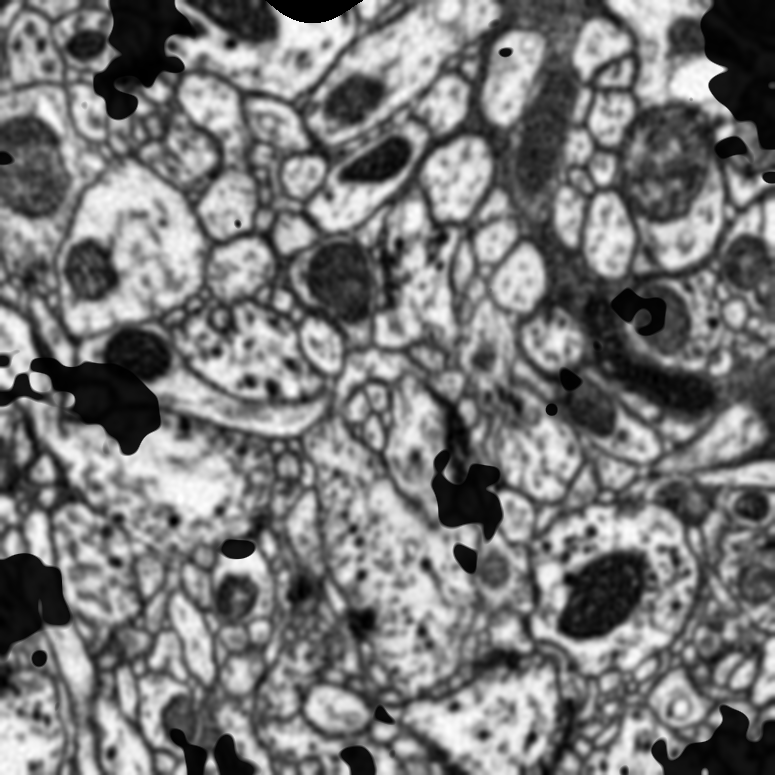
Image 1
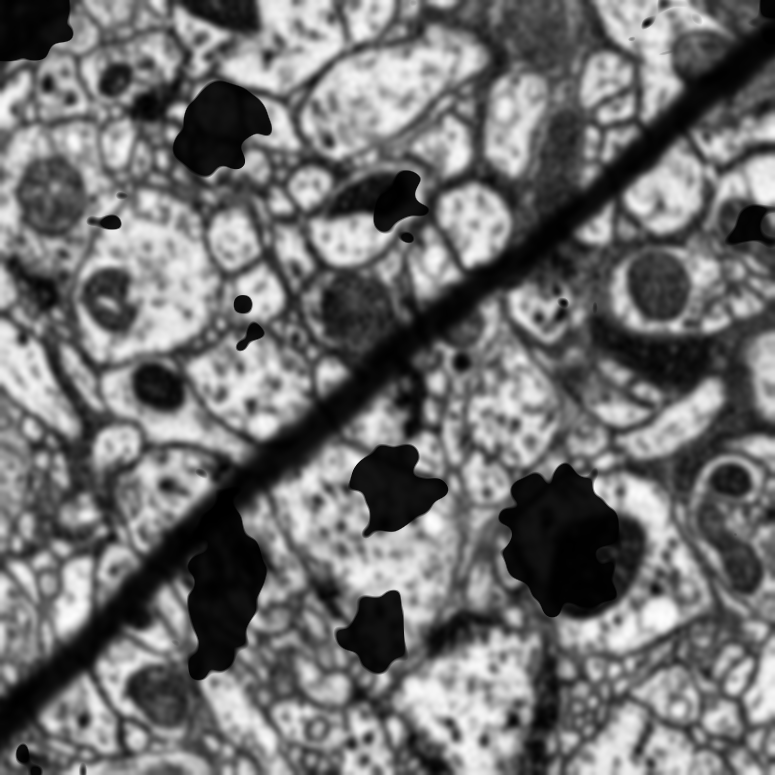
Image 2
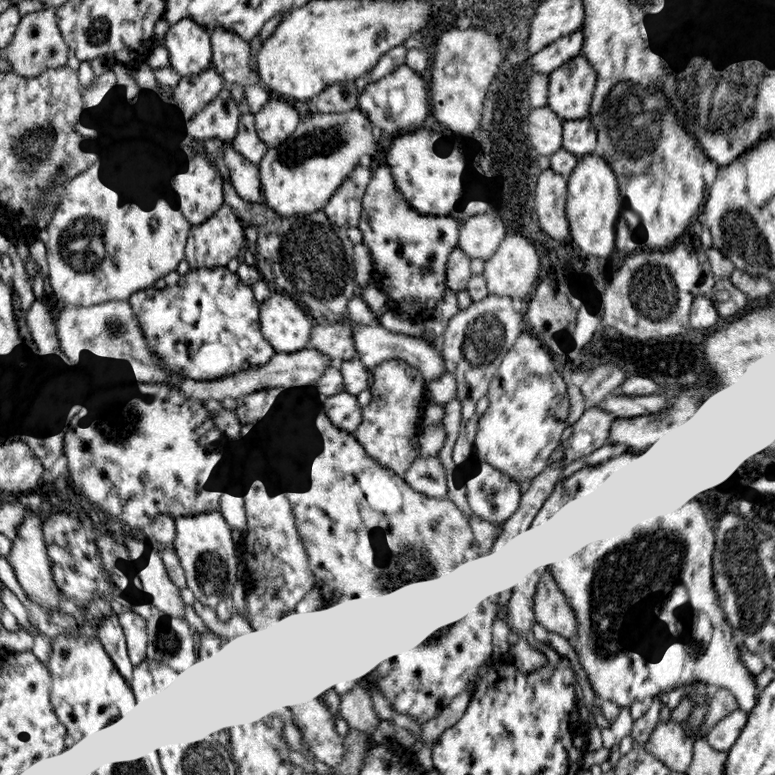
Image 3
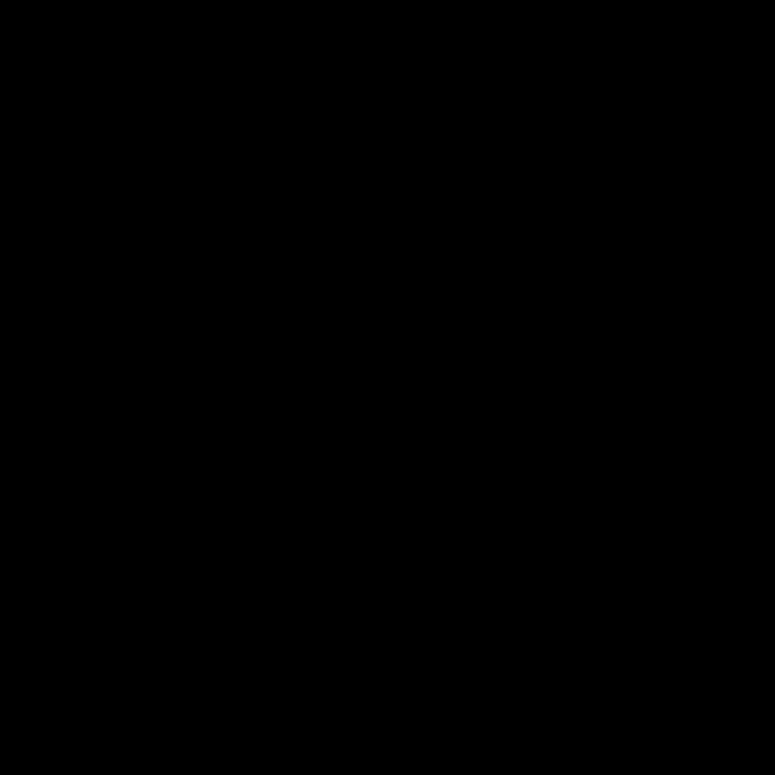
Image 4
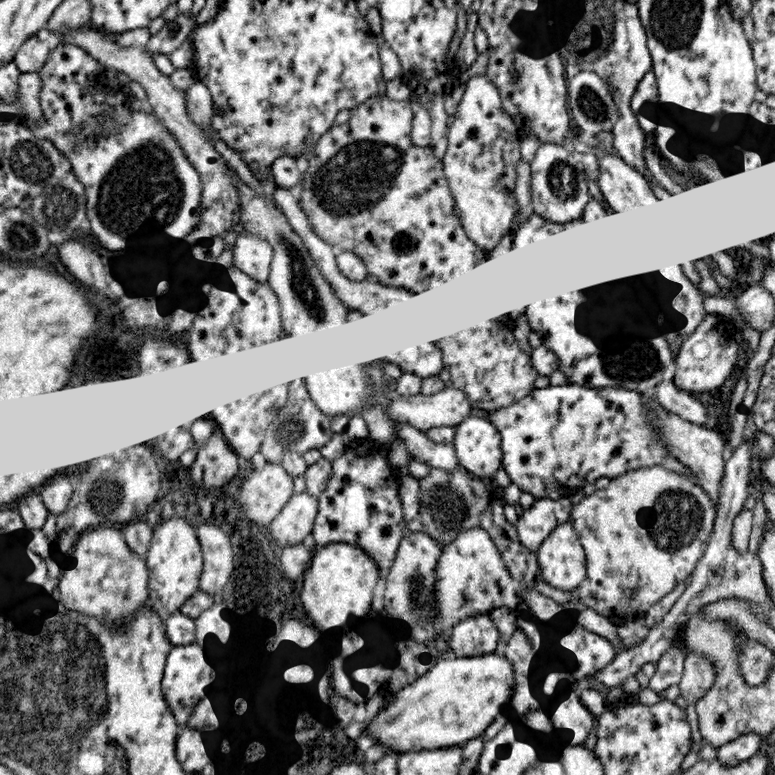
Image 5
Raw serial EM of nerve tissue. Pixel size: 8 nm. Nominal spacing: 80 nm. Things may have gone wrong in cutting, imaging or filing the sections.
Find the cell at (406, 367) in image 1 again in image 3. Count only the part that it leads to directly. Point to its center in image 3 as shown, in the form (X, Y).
(334, 341)

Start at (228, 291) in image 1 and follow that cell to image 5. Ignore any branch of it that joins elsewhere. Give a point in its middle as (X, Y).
(533, 524)

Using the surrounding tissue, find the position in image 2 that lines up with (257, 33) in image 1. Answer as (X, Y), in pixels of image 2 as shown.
(258, 32)

